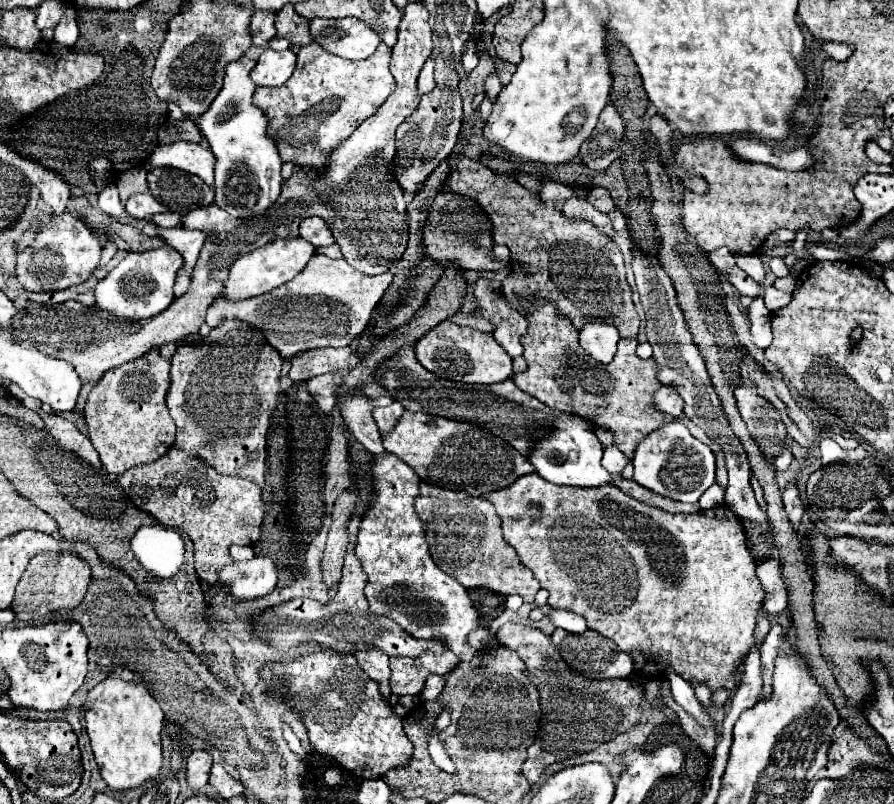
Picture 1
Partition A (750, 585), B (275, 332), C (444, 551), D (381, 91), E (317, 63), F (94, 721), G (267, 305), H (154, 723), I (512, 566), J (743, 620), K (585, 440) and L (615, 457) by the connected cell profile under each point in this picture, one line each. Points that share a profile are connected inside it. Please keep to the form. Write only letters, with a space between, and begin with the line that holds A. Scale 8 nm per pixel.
A J
B G
C I
D E
F H
K
L

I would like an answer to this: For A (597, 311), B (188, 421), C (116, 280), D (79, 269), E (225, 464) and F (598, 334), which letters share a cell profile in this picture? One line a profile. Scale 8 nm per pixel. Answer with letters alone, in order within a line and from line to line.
A
B E
C
D
F

